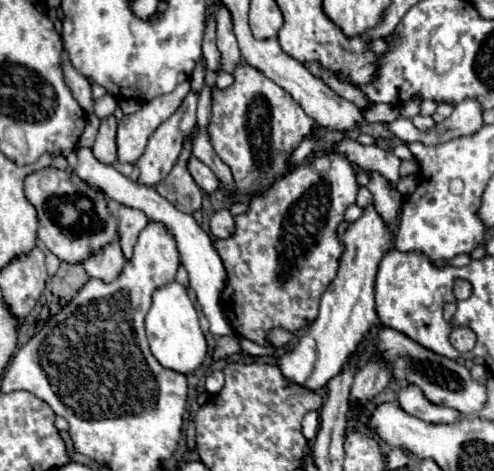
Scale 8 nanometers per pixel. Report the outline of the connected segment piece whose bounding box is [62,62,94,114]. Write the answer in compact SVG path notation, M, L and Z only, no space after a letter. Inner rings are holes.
M70 62L62 66L64 68L64 78L66 84L70 88L70 92L74 94L74 98L78 100L78 104L84 108L86 114L94 112L94 100L92 100L92 88L90 88L90 80L86 80Z

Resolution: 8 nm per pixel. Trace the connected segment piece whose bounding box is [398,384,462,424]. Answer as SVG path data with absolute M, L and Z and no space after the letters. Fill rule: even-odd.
M404 384L398 390L398 402L404 412L408 412L410 416L420 418L424 422L430 422L430 424L454 424L454 422L462 420L462 414L458 410L430 404L422 396L422 392L418 392L418 388L414 388L412 384Z

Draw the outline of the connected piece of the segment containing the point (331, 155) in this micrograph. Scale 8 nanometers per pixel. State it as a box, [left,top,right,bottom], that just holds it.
[214,152,358,344]

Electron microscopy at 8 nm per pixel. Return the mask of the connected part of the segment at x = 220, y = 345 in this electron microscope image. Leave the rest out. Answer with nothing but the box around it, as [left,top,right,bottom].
[212,336,240,362]

